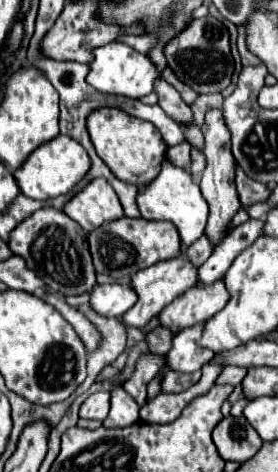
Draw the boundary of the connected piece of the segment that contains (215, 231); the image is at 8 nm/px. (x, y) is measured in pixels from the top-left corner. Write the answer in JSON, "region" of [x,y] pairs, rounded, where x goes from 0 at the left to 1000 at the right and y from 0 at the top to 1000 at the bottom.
{"region":[[[773,227],[745,231],[723,278],[737,290],[730,324],[745,333],[745,354],[737,354],[730,379],[723,379],[723,409],[730,409],[737,426],[752,430],[752,472],[745,472],[737,494],[752,498],[752,506],[766,515],[788,515],[809,502],[809,481],[817,481],[824,464],[867,443],[860,413],[845,400],[845,337],[831,328],[831,282],[802,256],[802,235],[773,231]]]}

